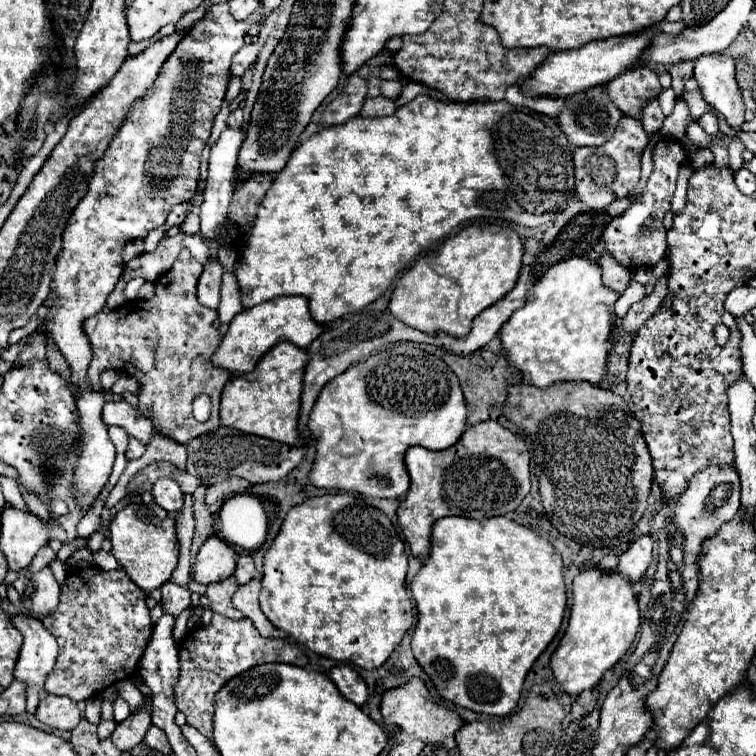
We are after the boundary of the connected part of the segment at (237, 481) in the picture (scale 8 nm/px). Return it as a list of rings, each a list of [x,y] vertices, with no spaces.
[[[228,478],[228,480],[222,480],[218,484],[212,484],[206,488],[206,496],[204,496],[204,504],[214,504],[218,500],[224,500],[228,496],[234,496],[234,494],[242,494],[250,488],[252,484],[250,482],[244,482],[244,478]]]

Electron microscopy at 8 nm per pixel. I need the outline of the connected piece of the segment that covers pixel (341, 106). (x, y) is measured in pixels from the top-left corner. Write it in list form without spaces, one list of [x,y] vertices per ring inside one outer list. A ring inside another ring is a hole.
[[[358,74],[350,76],[342,92],[326,106],[322,116],[322,126],[344,124],[348,118],[358,116],[360,108],[364,106],[366,92],[368,92],[368,82]]]

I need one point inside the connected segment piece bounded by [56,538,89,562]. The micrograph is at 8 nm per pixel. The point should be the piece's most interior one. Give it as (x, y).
(66, 551)

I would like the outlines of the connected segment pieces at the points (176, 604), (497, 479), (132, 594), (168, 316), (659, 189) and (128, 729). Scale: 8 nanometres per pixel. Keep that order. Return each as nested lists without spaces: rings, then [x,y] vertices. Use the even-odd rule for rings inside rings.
[[[166,582],[162,588],[162,608],[178,616],[184,608],[190,606],[190,590],[184,586],[178,586],[174,582]]]
[[[494,420],[478,422],[470,426],[460,442],[444,452],[432,452],[428,448],[410,448],[406,452],[406,468],[410,474],[410,490],[398,506],[398,526],[416,558],[430,554],[430,534],[436,520],[444,516],[468,516],[468,518],[490,518],[514,512],[530,492],[530,454],[520,436],[500,426]]]
[[[70,568],[62,584],[58,608],[42,618],[44,628],[54,634],[60,648],[56,666],[46,678],[46,692],[84,702],[118,680],[130,678],[152,634],[150,610],[144,598],[144,592],[122,568],[114,572],[100,568]]]
[[[184,248],[172,268],[156,280],[154,298],[142,302],[128,300],[124,306],[108,314],[98,312],[86,320],[86,334],[94,352],[88,368],[92,384],[100,388],[98,378],[106,368],[136,378],[140,384],[140,410],[150,414],[154,430],[164,430],[164,434],[174,436],[184,444],[190,438],[220,426],[220,394],[230,378],[228,370],[210,364],[222,334],[214,326],[218,320],[216,310],[208,310],[196,300],[196,282],[200,274],[202,264]],[[200,394],[208,394],[212,400],[212,416],[204,424],[192,416],[192,400]]]
[[[664,138],[656,144],[652,158],[654,158],[654,170],[648,178],[644,192],[620,216],[616,216],[604,230],[604,242],[606,242],[608,252],[618,262],[624,262],[624,266],[628,268],[636,268],[642,264],[652,264],[652,266],[658,264],[664,258],[666,246],[668,246],[662,218],[670,210],[678,170],[680,170],[680,164],[684,164],[686,154],[684,154],[684,148],[676,140]]]
[[[146,698],[146,706],[138,714],[128,716],[124,722],[120,722],[116,726],[116,730],[112,732],[110,740],[120,752],[128,752],[128,750],[132,750],[136,744],[140,744],[144,740],[144,734],[148,732],[150,724],[152,724],[152,720],[148,718],[148,706],[150,704],[152,704],[152,700]]]

